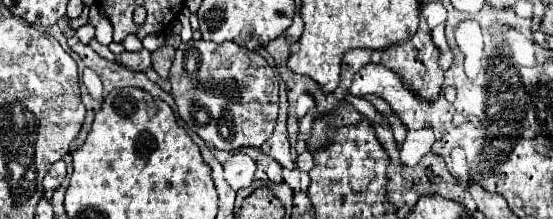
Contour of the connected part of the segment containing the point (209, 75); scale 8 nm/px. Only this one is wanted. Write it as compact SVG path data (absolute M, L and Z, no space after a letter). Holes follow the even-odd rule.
M188 41L180 43L176 49L174 65L170 69L170 83L172 83L172 97L178 107L178 115L186 121L190 129L194 129L208 145L224 151L234 151L238 147L260 147L274 129L276 115L278 115L278 81L272 67L260 57L256 51L240 47L232 41L214 43L214 41ZM198 113L206 113L206 121L198 121Z

